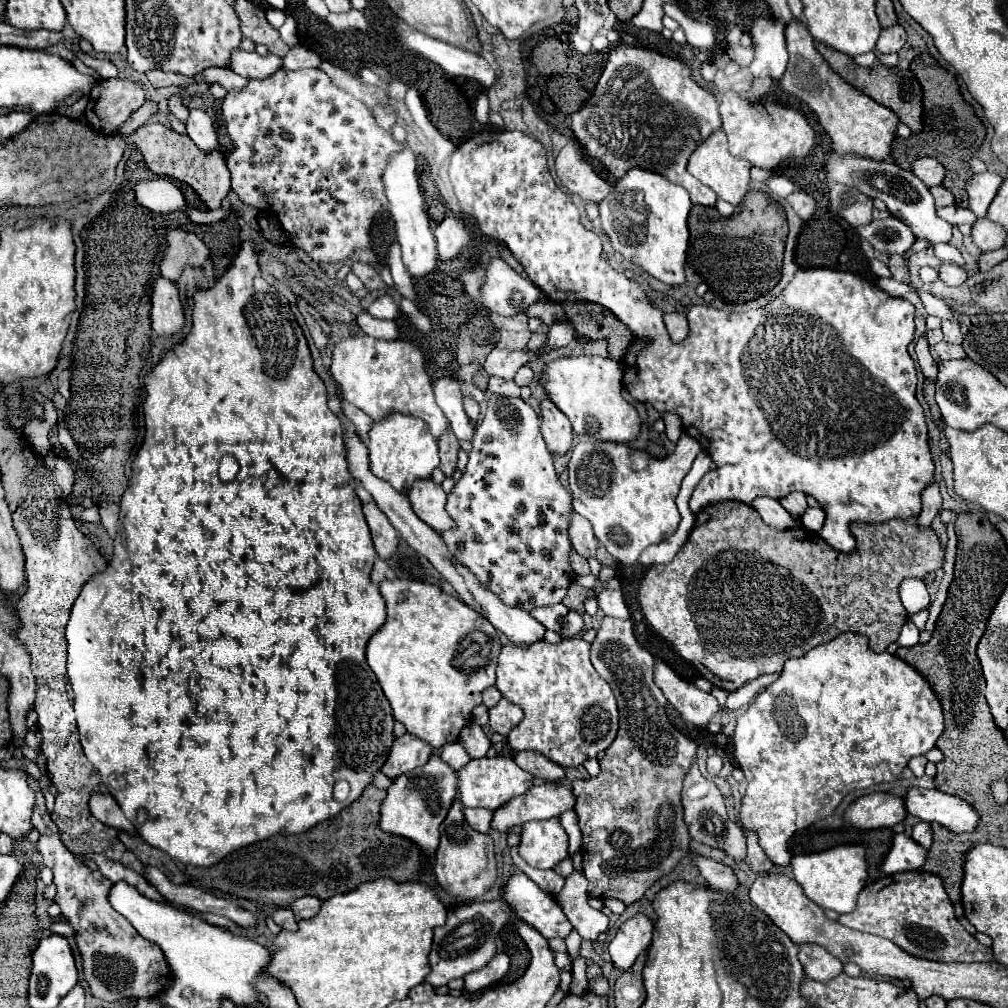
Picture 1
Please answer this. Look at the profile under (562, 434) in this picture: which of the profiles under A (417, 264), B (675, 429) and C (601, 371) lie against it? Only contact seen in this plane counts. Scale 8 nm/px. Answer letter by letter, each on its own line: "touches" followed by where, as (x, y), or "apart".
A: apart
B: apart
C: touches (563, 414)

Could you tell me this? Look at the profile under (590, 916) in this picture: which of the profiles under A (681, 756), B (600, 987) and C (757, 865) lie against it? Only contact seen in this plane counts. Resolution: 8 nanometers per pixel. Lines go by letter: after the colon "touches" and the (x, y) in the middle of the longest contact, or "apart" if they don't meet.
A: touches (587, 883)
B: apart
C: apart

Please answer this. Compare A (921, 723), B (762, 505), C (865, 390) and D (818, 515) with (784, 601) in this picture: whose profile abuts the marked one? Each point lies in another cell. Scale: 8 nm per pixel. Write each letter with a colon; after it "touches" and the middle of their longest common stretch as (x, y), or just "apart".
A: touches (831, 640)
B: touches (769, 525)
C: touches (854, 536)
D: touches (807, 529)

